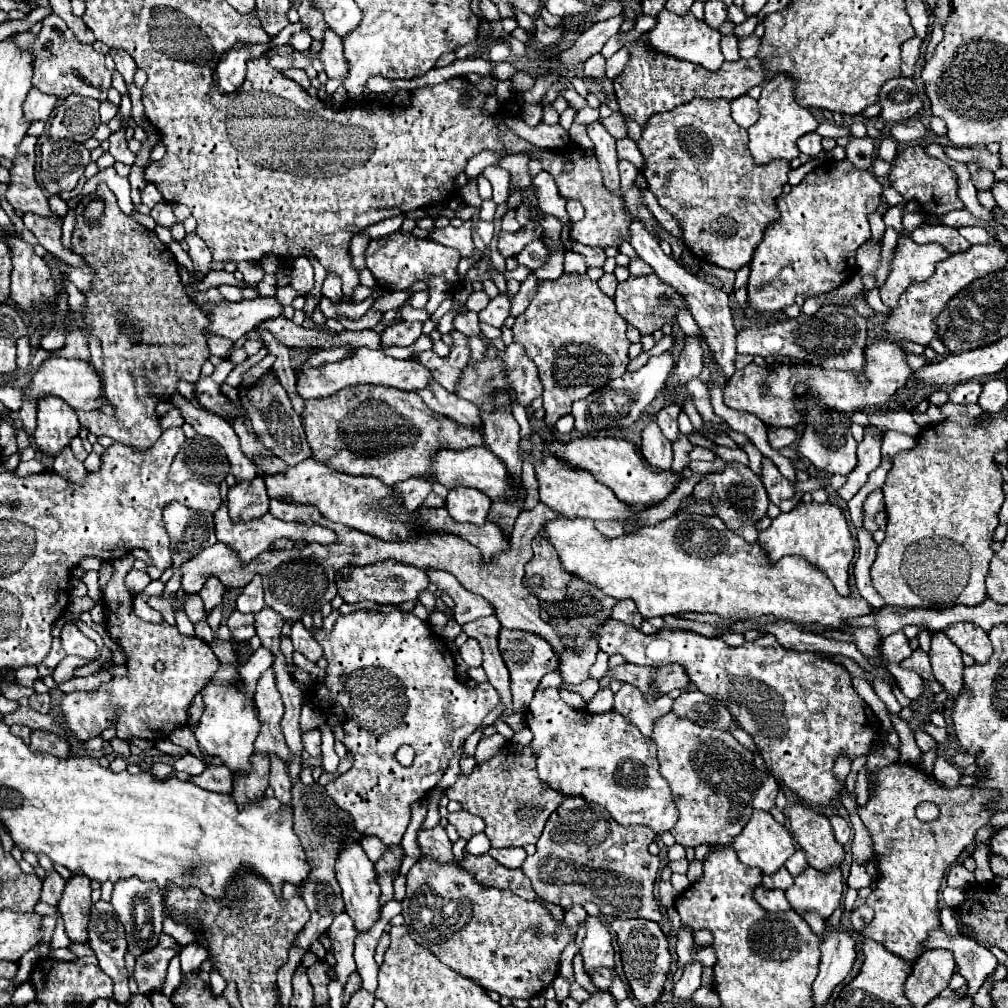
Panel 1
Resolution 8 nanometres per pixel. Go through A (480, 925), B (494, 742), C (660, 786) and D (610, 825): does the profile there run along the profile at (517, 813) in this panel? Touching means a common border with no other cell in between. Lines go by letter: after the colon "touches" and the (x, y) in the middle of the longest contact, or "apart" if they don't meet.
A: apart
B: touches (493, 755)
C: touches (539, 777)
D: touches (547, 819)

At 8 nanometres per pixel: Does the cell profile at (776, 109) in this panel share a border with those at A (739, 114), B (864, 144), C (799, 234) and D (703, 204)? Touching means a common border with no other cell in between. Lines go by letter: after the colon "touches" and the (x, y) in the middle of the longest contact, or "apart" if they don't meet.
A: touches (758, 116)
B: apart
C: apart
D: touches (753, 157)

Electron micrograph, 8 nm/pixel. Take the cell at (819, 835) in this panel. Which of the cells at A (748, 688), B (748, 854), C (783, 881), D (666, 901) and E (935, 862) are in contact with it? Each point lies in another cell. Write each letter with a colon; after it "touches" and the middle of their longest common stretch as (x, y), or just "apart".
A: touches (807, 804)
B: touches (791, 835)
C: apart
D: apart
E: apart

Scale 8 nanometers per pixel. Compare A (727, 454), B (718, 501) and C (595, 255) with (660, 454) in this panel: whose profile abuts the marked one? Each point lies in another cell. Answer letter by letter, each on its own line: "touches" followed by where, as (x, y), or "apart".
A: apart
B: apart
C: apart

